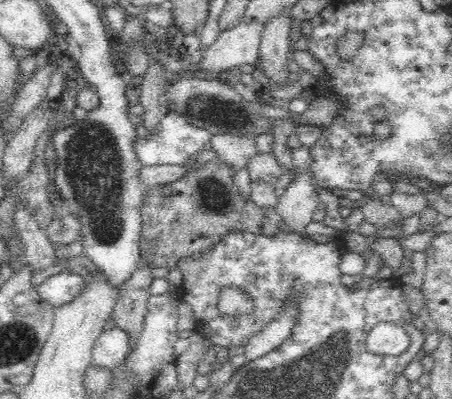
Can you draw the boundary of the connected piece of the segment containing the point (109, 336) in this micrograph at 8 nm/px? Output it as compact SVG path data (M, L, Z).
M122 328L106 330L92 348L92 366L116 368L130 354L130 336Z

